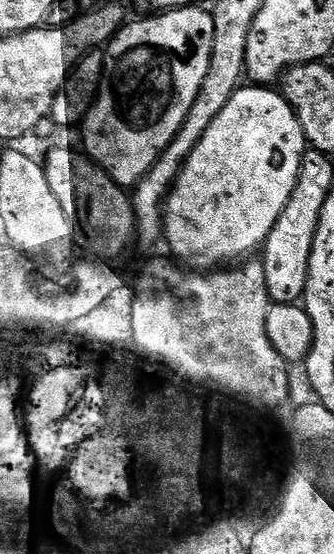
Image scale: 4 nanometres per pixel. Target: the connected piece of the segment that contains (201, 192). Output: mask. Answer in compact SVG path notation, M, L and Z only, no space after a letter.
M238 88L207 127L182 166L175 188L164 202L164 244L169 244L174 253L172 256L182 266L193 271L213 271L226 263L237 263L256 254L253 252L264 246L279 215L283 215L283 207L287 207L287 199L291 199L291 191L295 191L301 158L307 148L297 112L280 92L272 93L272 88L248 88Z

